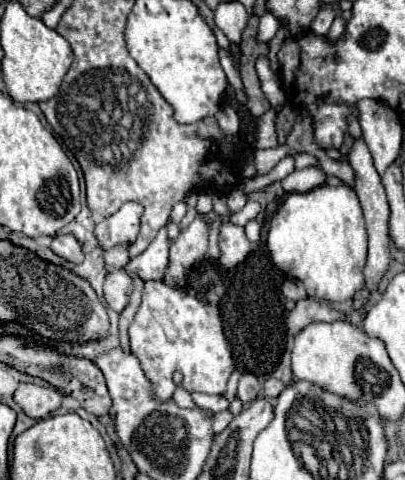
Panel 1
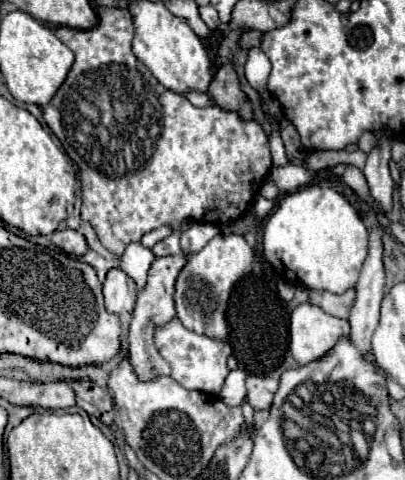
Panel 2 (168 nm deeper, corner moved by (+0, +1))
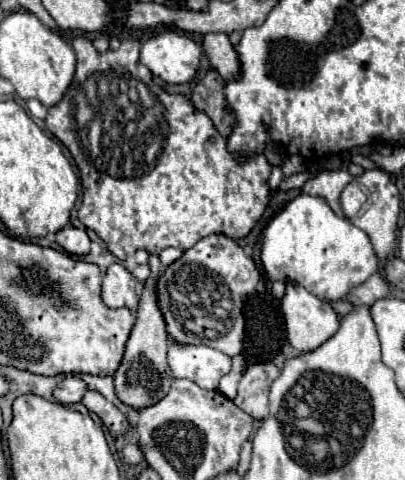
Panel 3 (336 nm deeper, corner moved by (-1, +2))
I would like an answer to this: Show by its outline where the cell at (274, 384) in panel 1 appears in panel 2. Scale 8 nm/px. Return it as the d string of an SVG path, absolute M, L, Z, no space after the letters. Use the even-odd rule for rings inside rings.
M251 375L247 379L247 391L249 391L249 403L253 409L269 409L275 391L279 389L279 381L271 377L255 377Z

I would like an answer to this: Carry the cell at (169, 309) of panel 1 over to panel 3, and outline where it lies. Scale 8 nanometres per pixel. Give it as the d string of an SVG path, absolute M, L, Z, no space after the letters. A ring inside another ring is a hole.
M168 344L168 364L174 378L188 378L204 390L216 390L218 382L232 368L232 358L210 346Z

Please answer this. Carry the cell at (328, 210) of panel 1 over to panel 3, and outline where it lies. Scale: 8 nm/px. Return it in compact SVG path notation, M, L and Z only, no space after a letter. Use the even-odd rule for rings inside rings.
M300 194L266 226L262 266L272 282L292 280L320 300L334 302L346 298L348 290L364 284L378 270L378 258L366 232L350 224L346 218L334 216L326 200Z

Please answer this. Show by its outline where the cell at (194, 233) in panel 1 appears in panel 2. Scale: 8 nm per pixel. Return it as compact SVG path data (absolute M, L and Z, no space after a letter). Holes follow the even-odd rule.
M179 251L175 255L167 255L167 257L157 257L155 263L149 269L149 279L147 279L147 287L139 293L137 297L137 305L133 311L133 321L131 321L131 331L129 331L129 359L133 361L133 369L135 373L147 381L149 377L157 377L157 375L171 375L171 367L169 363L159 355L159 351L153 345L153 327L159 323L167 323L169 319L175 317L175 281L181 273L181 269L187 265L187 253Z

